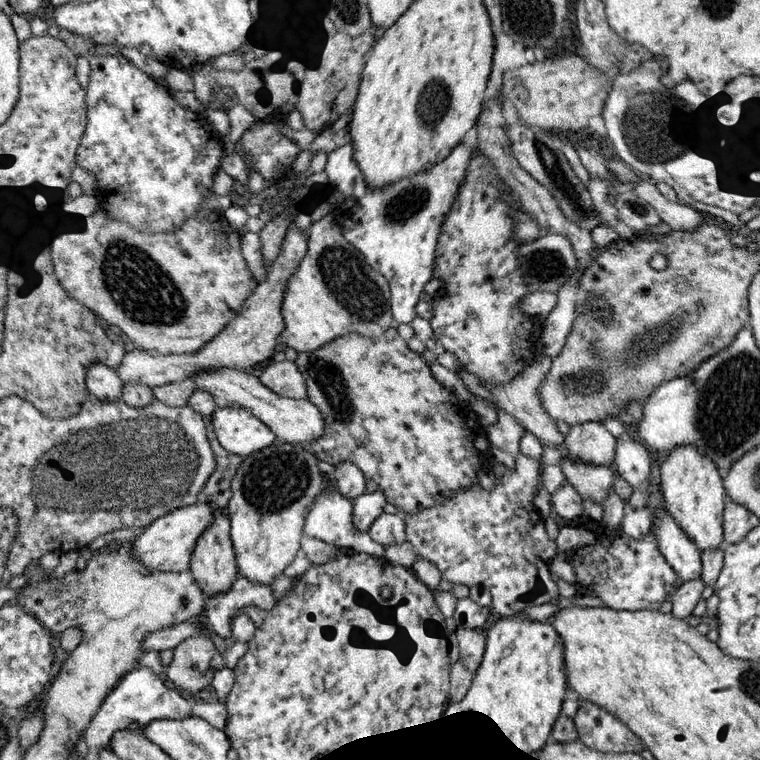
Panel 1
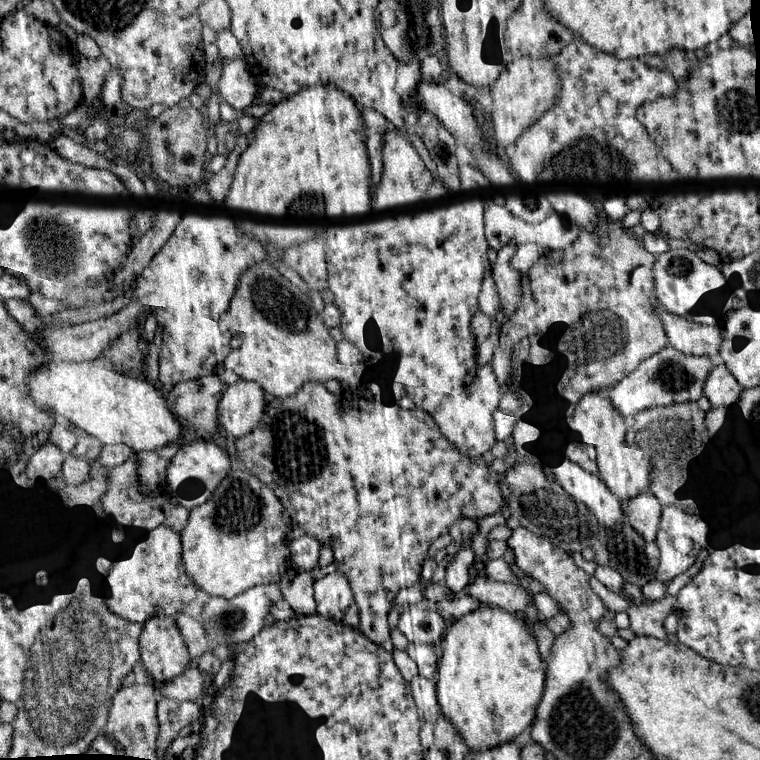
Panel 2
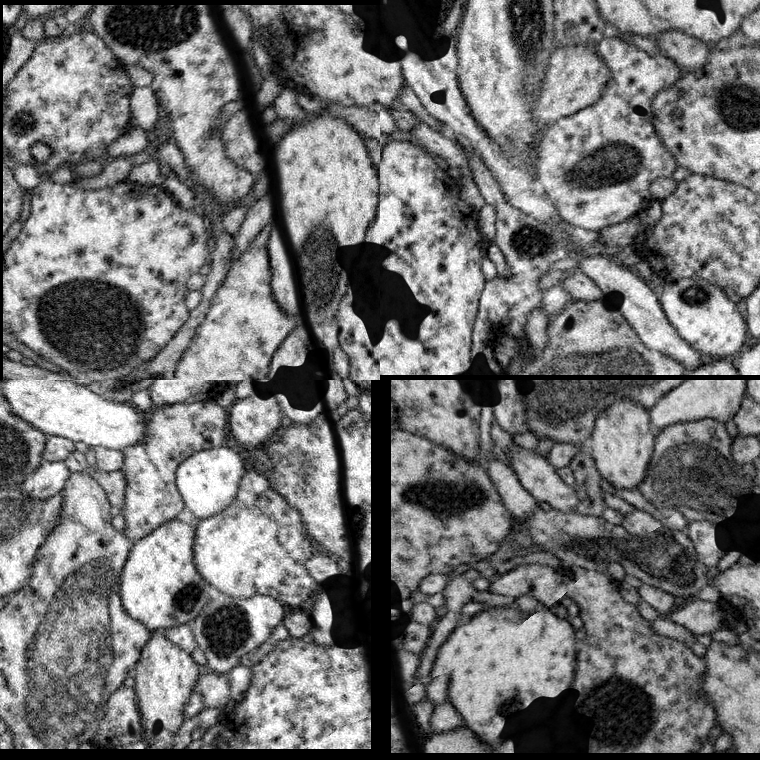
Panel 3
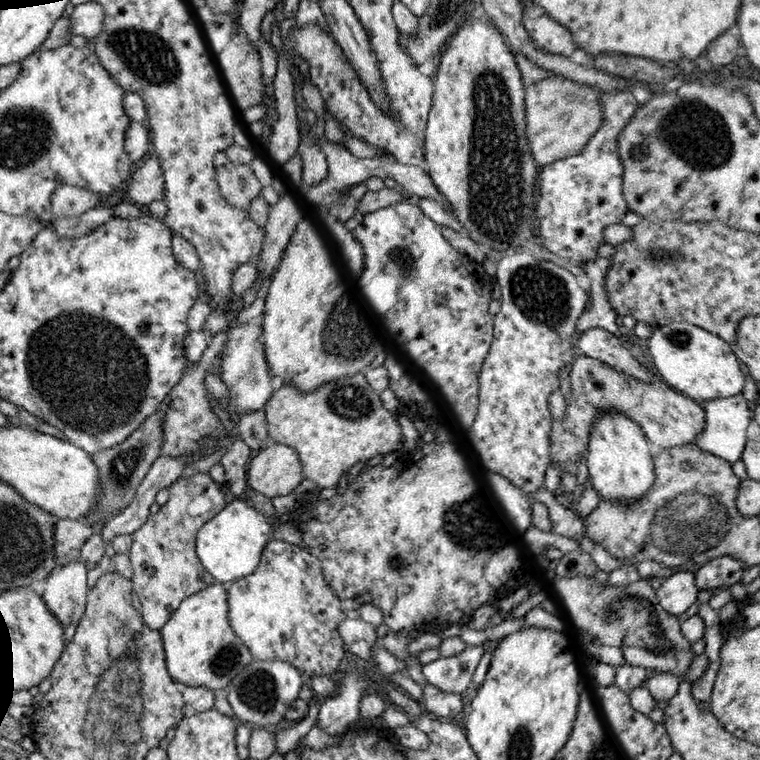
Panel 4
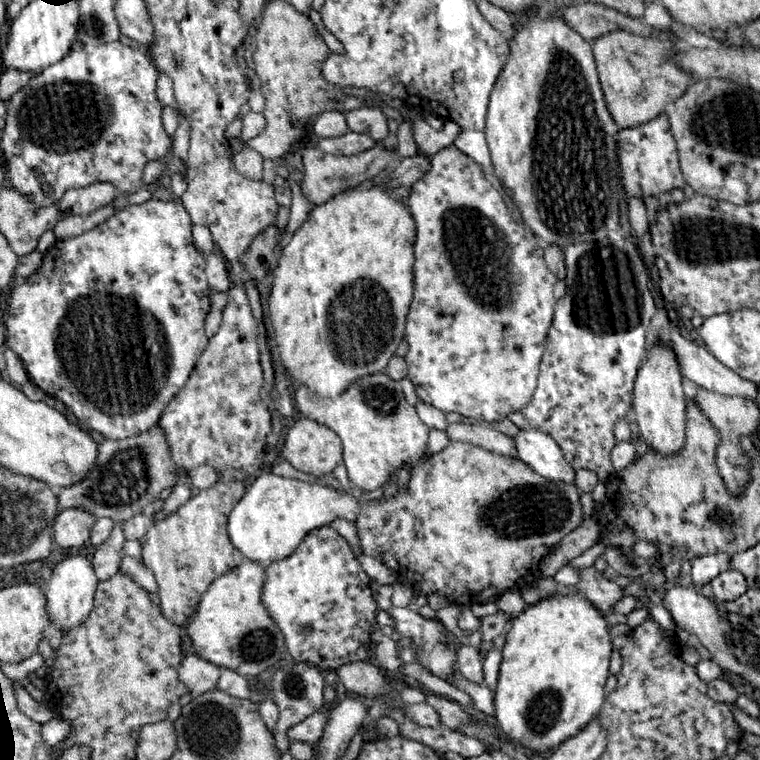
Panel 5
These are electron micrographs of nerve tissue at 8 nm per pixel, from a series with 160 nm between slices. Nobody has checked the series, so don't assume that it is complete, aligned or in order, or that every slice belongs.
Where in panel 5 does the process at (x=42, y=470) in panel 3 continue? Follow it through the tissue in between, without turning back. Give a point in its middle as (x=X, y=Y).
(x=71, y=594)

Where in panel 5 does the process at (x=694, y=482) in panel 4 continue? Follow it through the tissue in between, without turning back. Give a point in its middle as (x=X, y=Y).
(x=679, y=503)

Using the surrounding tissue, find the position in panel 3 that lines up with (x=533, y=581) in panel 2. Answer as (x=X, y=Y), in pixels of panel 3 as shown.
(x=532, y=602)

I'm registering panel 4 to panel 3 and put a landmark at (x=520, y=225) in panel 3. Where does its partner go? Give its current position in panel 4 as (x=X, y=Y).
(x=517, y=272)

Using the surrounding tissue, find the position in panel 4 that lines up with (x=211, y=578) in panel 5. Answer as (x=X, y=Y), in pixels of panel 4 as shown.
(x=195, y=597)

